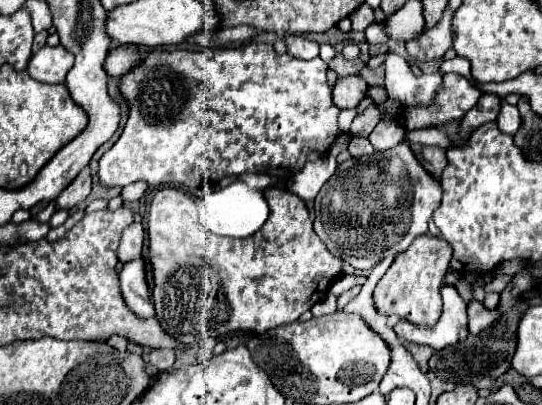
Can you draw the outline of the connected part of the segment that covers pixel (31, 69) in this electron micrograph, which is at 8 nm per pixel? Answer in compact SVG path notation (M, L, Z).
M44 45L36 55L32 55L26 71L32 79L38 79L42 83L64 83L72 61L74 57L62 45Z

